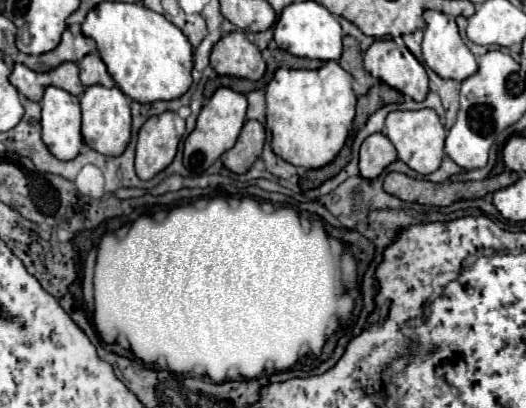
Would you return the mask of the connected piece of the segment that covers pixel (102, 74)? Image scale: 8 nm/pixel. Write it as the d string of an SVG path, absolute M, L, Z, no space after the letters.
M97 53L85 55L85 59L81 59L77 65L79 65L79 69L81 69L81 83L83 83L85 87L89 87L89 85L113 87L113 85L115 85L115 81L113 81L111 75L107 73L105 63L101 61L101 57L99 57Z

